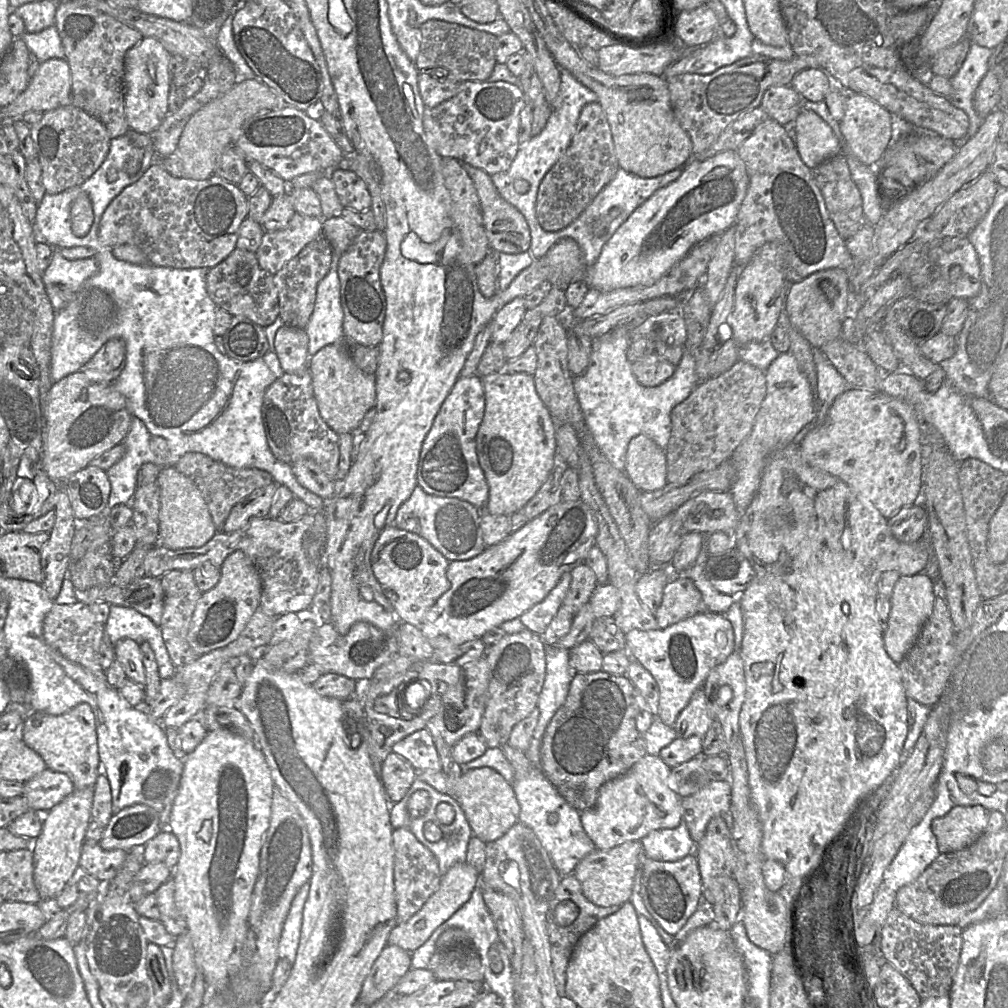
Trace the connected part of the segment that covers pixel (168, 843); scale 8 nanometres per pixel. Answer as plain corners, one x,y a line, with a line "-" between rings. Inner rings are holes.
164,829
142,847
145,864
162,862
173,870
180,854
179,841
169,829

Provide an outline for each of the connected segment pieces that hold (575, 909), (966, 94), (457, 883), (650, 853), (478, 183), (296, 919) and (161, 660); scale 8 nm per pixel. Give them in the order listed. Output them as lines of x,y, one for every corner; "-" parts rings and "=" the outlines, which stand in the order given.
573,874
561,877
546,916
551,945
552,969
555,985
560,994
564,994
568,964
578,940
598,921
614,914
620,907
621,905
606,907
595,905
584,896
580,882
=
972,42
962,66
950,79
952,91
946,98
969,118
969,128
964,138
966,140
977,133
983,122
974,108
973,98
979,83
990,69
989,58
992,53
992,49
=
466,862
454,864
441,876
439,888
422,908
409,920
393,927
388,937
388,944
397,945
410,953
413,952
422,946
442,923
468,901
477,885
480,885
480,873
473,866
=
686,822
674,829
655,830
640,840
643,854
657,861
675,862
695,853
696,844
=
462,164
468,175
471,177
479,197
483,224
490,248
494,252
506,252
511,254
530,250
530,229
522,213
500,196
488,173
471,164
=
306,882
294,897
283,925
278,945
279,959
287,960
291,965
296,960
301,938
304,905
310,891
310,883
=
110,605
105,633
113,645
125,638
132,639
139,645
148,642
154,652
160,678
171,678
176,673
177,669
169,657
161,627
135,609

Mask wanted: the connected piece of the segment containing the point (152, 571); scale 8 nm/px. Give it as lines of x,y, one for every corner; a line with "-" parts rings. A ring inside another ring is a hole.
314,513
287,523
278,518
262,518
251,521
243,529
234,532
216,532
203,546
172,550
162,545
148,549
144,559
145,575
160,578
172,570
194,571
204,563
221,567
231,553
241,550
259,571
262,592
259,608
266,614
278,617
288,612
303,613
303,617
314,617
312,601
319,582
319,568
308,558
303,548
303,536
314,523

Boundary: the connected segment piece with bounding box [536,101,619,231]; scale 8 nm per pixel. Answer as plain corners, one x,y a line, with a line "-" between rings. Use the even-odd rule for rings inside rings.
598,101
586,104
580,113
571,143
539,184
536,215
546,231
558,231
571,224
613,179
619,168
612,132

